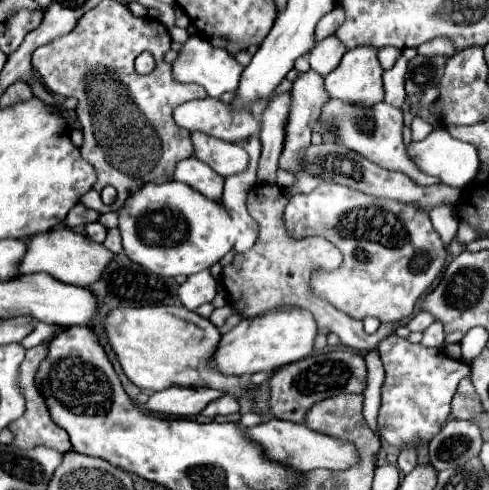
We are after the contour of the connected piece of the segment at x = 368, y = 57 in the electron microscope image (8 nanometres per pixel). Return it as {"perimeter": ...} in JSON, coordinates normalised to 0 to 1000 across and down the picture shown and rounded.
{"perimeter":[[[728,94],[712,102],[699,114],[699,127],[667,155],[667,184],[675,200],[691,200],[712,212],[740,212],[740,216],[761,216],[781,208],[785,200],[785,180],[781,180],[781,135],[773,127],[773,102],[765,94]]]}

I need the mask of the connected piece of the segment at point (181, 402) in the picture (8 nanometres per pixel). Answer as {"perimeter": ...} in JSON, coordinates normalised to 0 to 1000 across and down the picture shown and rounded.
{"perimeter":[[[352,788],[335,800],[315,800],[299,833],[315,845],[331,849],[360,849],[360,853],[389,853],[417,837],[417,829],[442,812],[450,812],[458,800],[434,796],[434,792],[372,792]]]}

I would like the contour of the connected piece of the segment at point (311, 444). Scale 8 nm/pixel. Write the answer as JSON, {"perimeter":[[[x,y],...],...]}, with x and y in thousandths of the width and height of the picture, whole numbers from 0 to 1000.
{"perimeter":[[[556,853],[552,861],[507,873],[503,886],[507,886],[507,894],[515,894],[519,902],[540,910],[548,935],[569,939],[585,951],[601,951],[618,963],[634,963],[634,959],[646,959],[646,955],[712,959],[712,955],[720,955],[736,943],[736,927],[732,927],[732,918],[720,902],[646,882],[646,878],[630,873],[626,865],[605,865],[605,861],[585,861],[585,857]]]}

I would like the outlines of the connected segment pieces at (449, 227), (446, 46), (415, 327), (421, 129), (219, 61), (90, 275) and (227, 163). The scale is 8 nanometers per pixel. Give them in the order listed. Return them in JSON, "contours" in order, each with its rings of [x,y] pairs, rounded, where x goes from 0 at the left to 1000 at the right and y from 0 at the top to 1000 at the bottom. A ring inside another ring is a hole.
{"contours":[[[[900,416],[892,420],[883,433],[879,433],[879,445],[883,445],[883,457],[892,465],[892,473],[900,478],[900,486],[908,490],[908,498],[916,502],[937,469],[937,445],[928,441],[928,429],[924,420],[916,416]]],[[[888,78],[883,86],[871,86],[867,94],[859,94],[855,110],[871,114],[871,118],[888,118],[888,114],[920,118],[928,110],[928,102],[924,102],[924,86],[916,86],[912,78]]],[[[855,637],[851,645],[843,645],[843,649],[830,657],[830,669],[834,669],[838,678],[867,678],[883,657],[888,657],[888,649],[883,649],[875,637]]],[[[851,239],[843,249],[840,257],[843,286],[859,288],[871,282],[885,261],[871,247],[863,245],[859,239]]],[[[397,69],[389,73],[368,106],[364,106],[364,118],[352,127],[352,155],[360,167],[376,167],[376,171],[409,171],[421,180],[421,188],[429,196],[450,196],[454,188],[483,188],[483,176],[491,167],[491,155],[495,155],[495,143],[499,135],[487,131],[474,110],[466,110],[462,102],[450,102],[450,98],[438,98],[429,90],[429,82],[417,73],[417,69]]],[[[127,461],[127,465],[110,465],[102,473],[86,473],[86,478],[65,482],[65,490],[57,494],[53,527],[45,527],[41,555],[45,559],[94,555],[106,567],[115,567],[123,576],[135,576],[135,580],[184,584],[184,580],[192,580],[209,563],[209,555],[217,551],[217,543],[233,527],[237,527],[237,518],[217,510],[209,498],[196,498],[184,486],[176,486],[172,478],[164,478],[164,473],[147,469],[147,465]],[[53,547],[70,547],[70,551],[53,551]]],[[[393,269],[389,282],[397,298],[397,318],[421,331],[438,351],[458,363],[487,355],[507,335],[507,314],[499,314],[499,302],[491,294],[466,294],[413,269]]]]}

